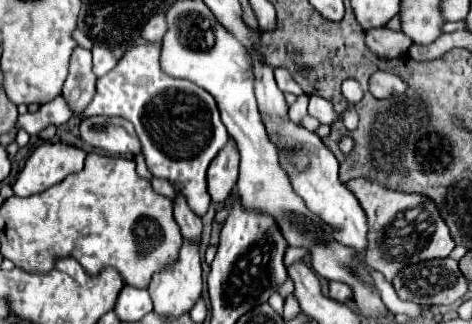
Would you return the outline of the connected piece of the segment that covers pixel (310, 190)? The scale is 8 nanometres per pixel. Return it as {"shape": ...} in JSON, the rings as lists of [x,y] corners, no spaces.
{"shape":[[[273,119],[273,121],[267,121],[265,125],[267,125],[267,131],[269,131],[273,143],[277,143],[277,145],[299,145],[299,147],[303,147],[303,151],[309,153],[311,165],[307,171],[291,169],[291,165],[285,159],[281,161],[281,167],[289,173],[291,185],[293,185],[295,193],[301,195],[307,209],[313,211],[315,215],[319,215],[333,229],[333,237],[337,243],[353,249],[355,257],[365,263],[367,233],[369,233],[367,215],[365,215],[363,207],[359,205],[359,201],[355,199],[355,195],[345,187],[345,183],[339,181],[339,163],[337,163],[335,155],[323,145],[323,141],[315,133],[311,133],[305,127],[291,123],[289,119]]]}

